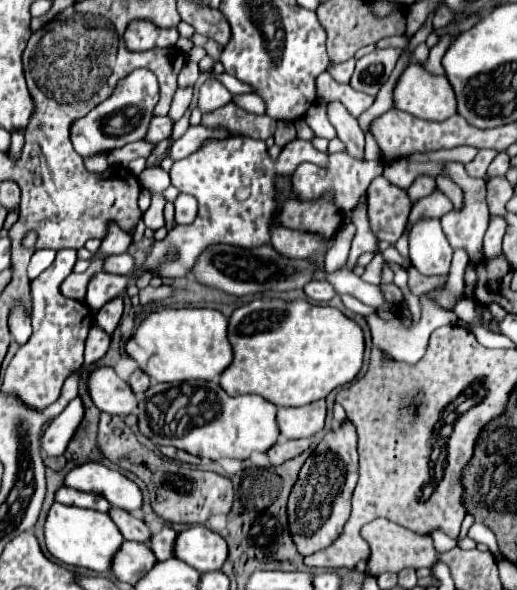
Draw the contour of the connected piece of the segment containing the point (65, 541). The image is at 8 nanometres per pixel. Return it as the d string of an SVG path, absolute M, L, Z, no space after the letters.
M54 502L52 508L48 510L48 516L44 522L44 542L46 542L48 552L56 560L60 560L68 566L104 572L104 570L110 570L110 558L114 558L118 544L122 544L124 538L108 514Z

